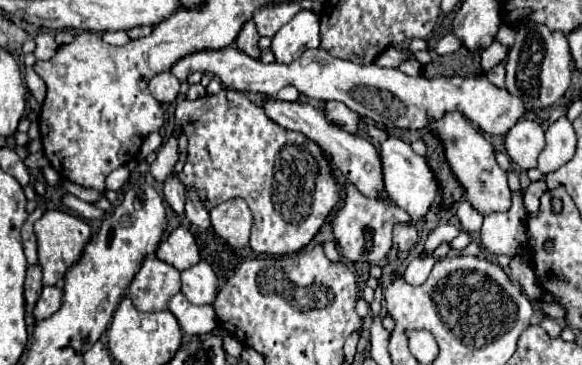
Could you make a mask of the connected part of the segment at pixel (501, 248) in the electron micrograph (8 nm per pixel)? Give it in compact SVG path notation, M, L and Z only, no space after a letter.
M522 191L512 193L512 207L506 213L492 213L484 217L482 245L494 255L516 255L526 247L526 211L522 205Z

